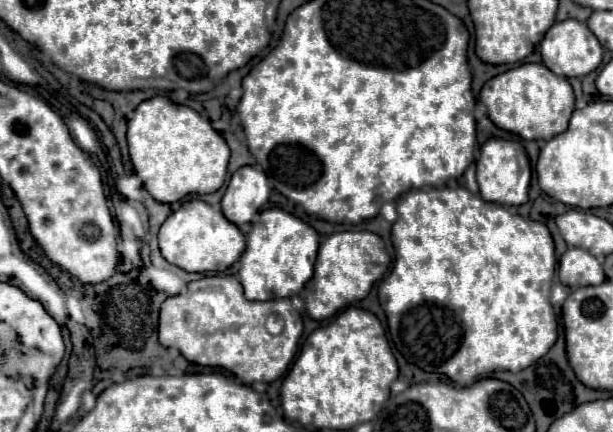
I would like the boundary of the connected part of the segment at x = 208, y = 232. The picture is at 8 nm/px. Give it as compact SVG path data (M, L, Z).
M188 200L172 212L158 234L162 256L186 272L220 272L230 268L246 248L246 238L236 224L202 200Z

